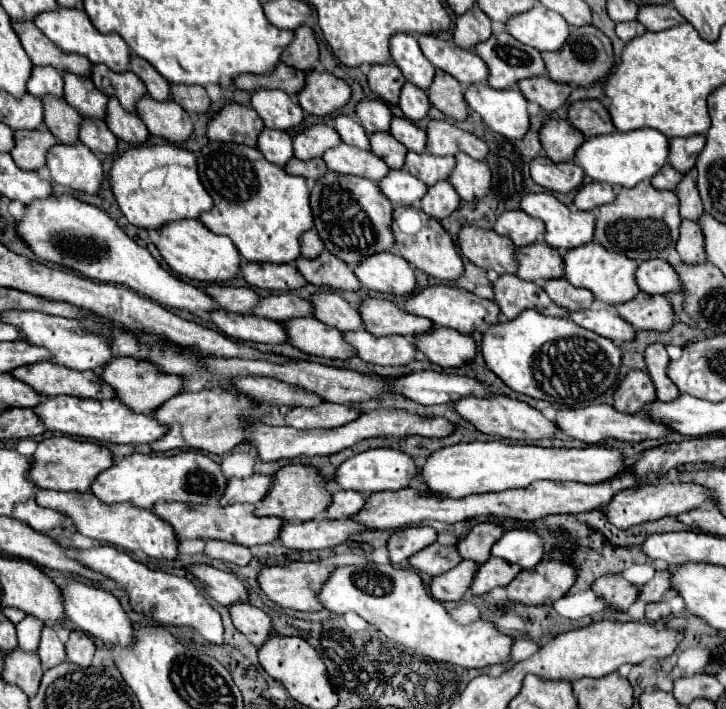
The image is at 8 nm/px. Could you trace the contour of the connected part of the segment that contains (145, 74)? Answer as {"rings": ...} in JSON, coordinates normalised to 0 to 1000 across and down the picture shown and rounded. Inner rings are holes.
{"rings":[[[182,78],[179,100],[185,100],[201,117],[204,134],[209,140],[234,142],[234,117],[229,117],[229,111],[223,111],[223,106],[218,106],[218,100],[207,94],[207,89],[198,89],[196,83],[187,83],[187,78]]]}

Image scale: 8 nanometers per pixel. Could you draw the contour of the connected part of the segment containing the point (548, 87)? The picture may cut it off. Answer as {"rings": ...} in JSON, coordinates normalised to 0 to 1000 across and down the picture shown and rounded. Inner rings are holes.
{"rings":[[[733,109],[733,111],[722,111],[713,117],[716,128],[722,131],[722,137],[727,142],[741,145],[752,159],[763,159],[769,157],[780,140],[788,131],[788,123],[780,117],[766,117],[755,109]]]}

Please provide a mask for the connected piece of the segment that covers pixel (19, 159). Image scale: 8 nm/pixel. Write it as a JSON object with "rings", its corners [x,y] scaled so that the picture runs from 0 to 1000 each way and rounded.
{"rings":[[[50,182],[50,185],[19,185],[22,207],[14,213],[19,230],[33,241],[55,241],[63,233],[63,216],[80,199],[69,185]]]}

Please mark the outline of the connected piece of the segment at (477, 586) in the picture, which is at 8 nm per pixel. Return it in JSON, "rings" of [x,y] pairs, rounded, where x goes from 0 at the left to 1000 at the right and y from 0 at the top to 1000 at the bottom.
{"rings":[[[675,786],[669,794],[664,794],[653,811],[653,819],[647,825],[647,834],[653,839],[667,839],[680,828],[697,828],[719,803],[713,797],[697,794],[691,788]]]}

